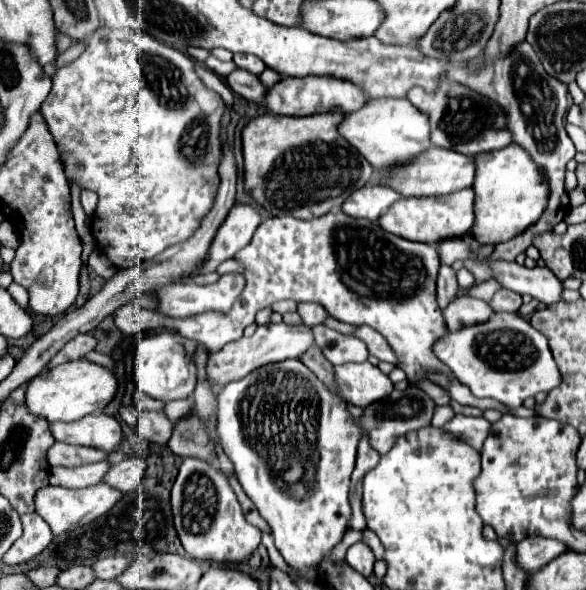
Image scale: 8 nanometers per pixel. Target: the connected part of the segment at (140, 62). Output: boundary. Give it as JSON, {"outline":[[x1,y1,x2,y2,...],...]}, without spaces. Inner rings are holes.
{"outline":[[108,27,98,29,90,37,86,51,76,61,72,61,70,65,56,71,56,75,52,77,52,91,40,107,40,115,44,117,48,131,52,133,52,139,58,147,60,163,64,167,68,183,78,185,80,189,90,189,90,191,98,193,98,207,94,211,90,231,92,231,92,237,96,239,98,249,110,259,112,265,116,265,118,269,136,267,138,263,156,257,164,249,178,245,178,243,184,243,200,229,202,219,206,217,206,213,210,213,210,209,214,205,216,189,220,185,218,165,222,161,222,147,224,147,222,117,226,115,226,111,228,111,228,107,224,105,222,97,216,91,208,89,200,81,200,77,196,77,194,63,188,55,184,55,182,51,178,51,174,47,168,47,168,45,156,41,154,37,148,37,148,33,140,33,134,29,108,29]]}

